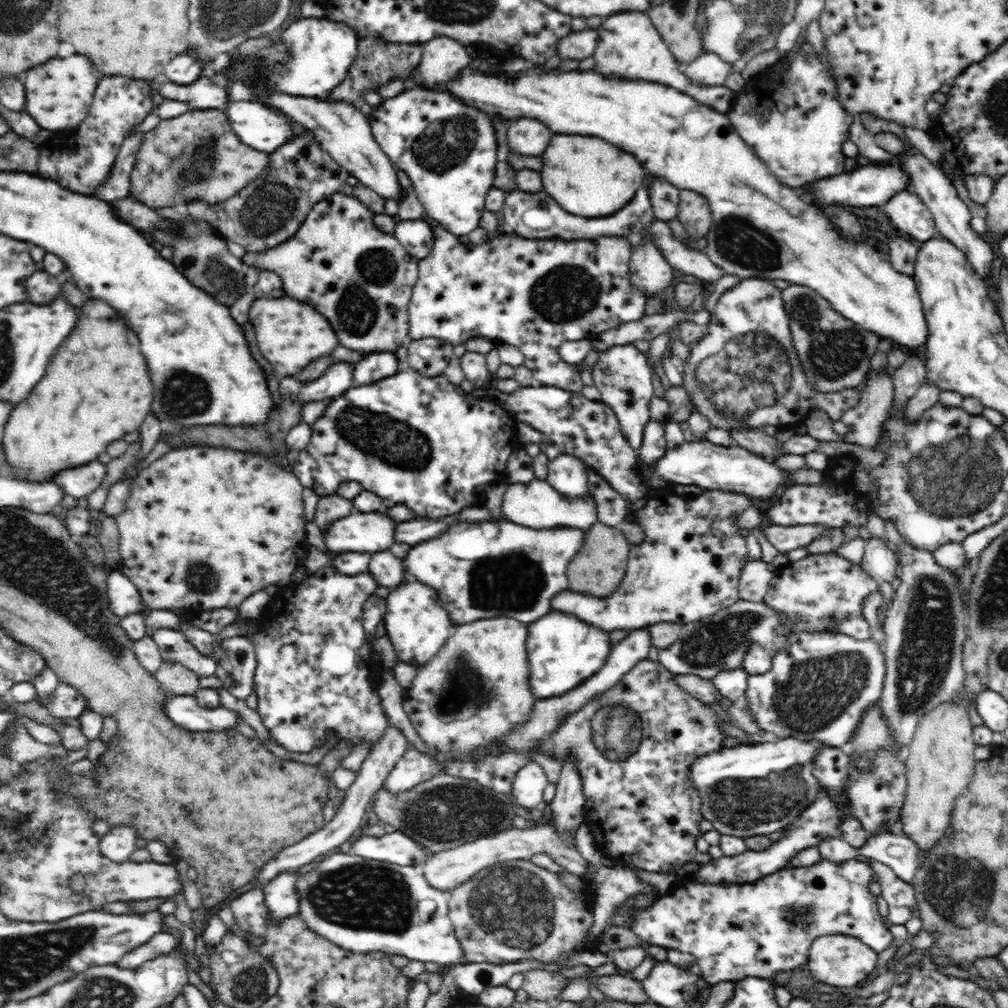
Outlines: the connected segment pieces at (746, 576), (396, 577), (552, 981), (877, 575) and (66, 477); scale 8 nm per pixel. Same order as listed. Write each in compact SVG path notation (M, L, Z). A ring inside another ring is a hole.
M762 559L748 561L739 578L739 598L748 602L762 602L776 571L772 563L762 561Z
M375 552L371 553L369 562L369 572L376 579L380 586L398 586L404 580L404 562L398 559L395 555L388 552Z
M532 969L524 974L521 988L534 1000L547 1001L560 994L566 981L551 972Z
M871 537L865 542L865 552L861 561L862 568L878 582L889 582L896 579L896 566L899 560L888 546Z
M93 461L76 469L67 469L66 472L60 472L58 476L52 476L50 480L52 483L60 485L64 494L70 494L70 496L78 499L84 498L92 490L98 489L106 474L107 465Z

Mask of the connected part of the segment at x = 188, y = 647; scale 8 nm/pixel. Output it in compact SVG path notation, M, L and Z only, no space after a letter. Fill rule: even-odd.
M147 628L147 636L152 637L158 645L163 661L176 661L193 670L200 677L219 674L213 658L205 658L200 654L181 630Z

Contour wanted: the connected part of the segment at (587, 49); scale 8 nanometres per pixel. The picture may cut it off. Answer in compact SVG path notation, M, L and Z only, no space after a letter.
M592 29L572 31L556 46L555 55L560 60L582 60L594 54L597 46L597 32Z

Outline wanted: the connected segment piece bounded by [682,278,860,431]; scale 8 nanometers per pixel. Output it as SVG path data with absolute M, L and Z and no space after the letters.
M741 279L719 296L707 330L691 348L682 385L694 409L704 414L714 428L783 428L802 423L815 410L824 410L835 422L859 403L859 390L821 394L810 388L790 338L784 306L781 290L768 279Z

